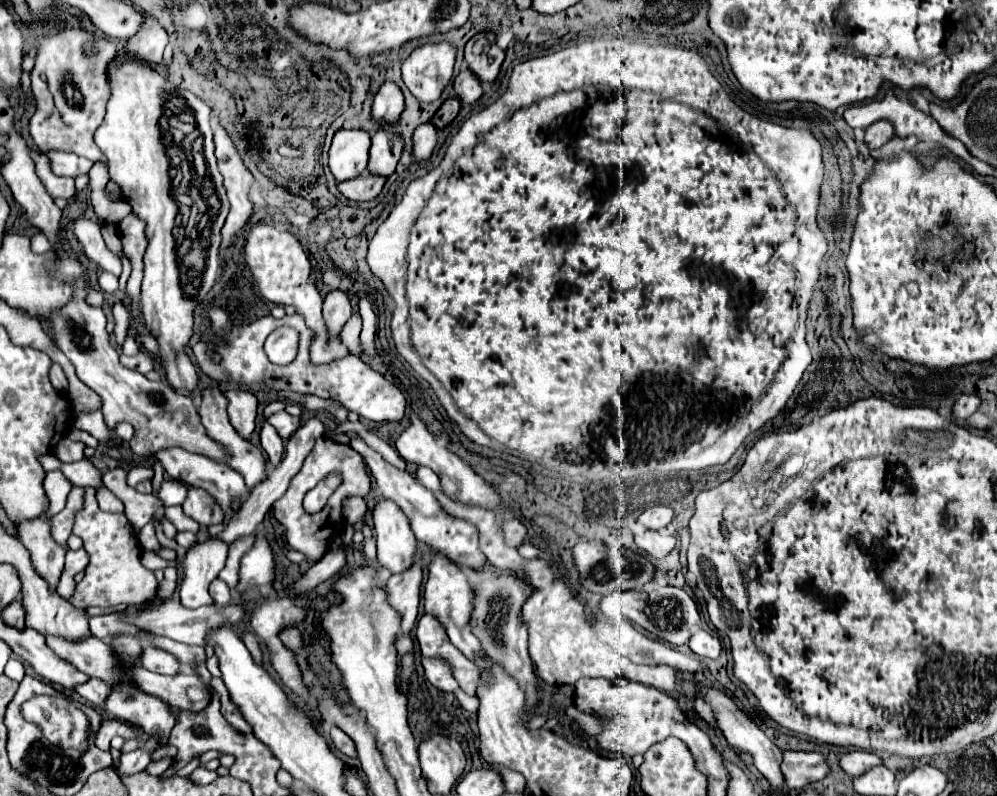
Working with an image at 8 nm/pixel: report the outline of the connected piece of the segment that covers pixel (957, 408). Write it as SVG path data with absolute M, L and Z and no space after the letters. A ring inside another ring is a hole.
M960 396L954 404L954 416L958 420L966 420L970 418L980 406L980 398L978 396Z

